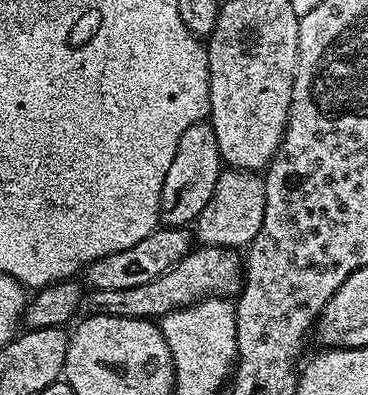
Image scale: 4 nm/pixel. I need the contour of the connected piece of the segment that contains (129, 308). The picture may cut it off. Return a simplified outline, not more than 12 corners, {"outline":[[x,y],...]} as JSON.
{"outline":[[198,246],[172,270],[87,291],[92,316],[154,320],[240,288],[233,248]]}

